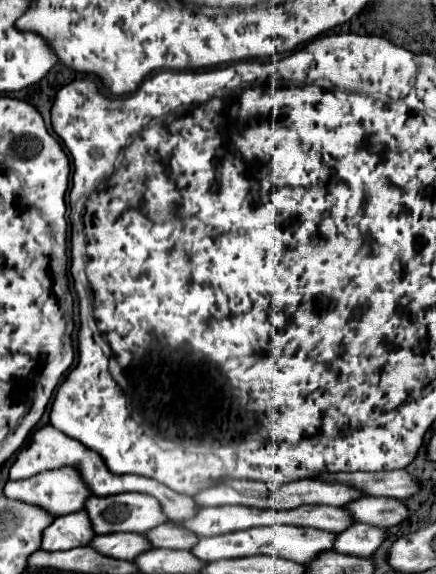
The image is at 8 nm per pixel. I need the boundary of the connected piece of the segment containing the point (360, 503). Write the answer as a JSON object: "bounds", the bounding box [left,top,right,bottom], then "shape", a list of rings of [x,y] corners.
{"bounds":[348,498,408,528],"shape":[[[358,498],[354,502],[348,502],[348,512],[352,512],[354,522],[372,524],[380,528],[396,526],[404,518],[408,518],[408,510],[400,500],[394,498]]]}

